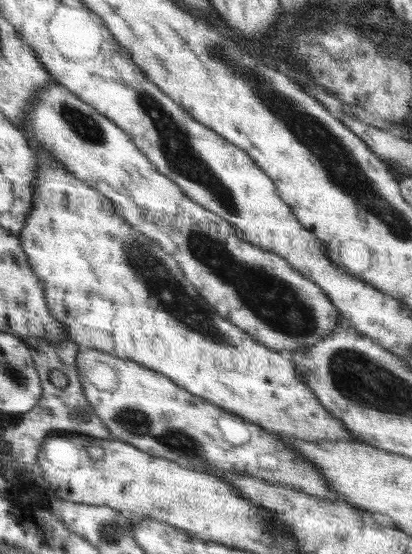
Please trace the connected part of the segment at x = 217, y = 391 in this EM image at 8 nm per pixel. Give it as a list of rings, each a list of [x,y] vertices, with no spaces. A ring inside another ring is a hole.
[[[38,156],[38,170],[32,210],[23,230],[17,234],[20,246],[28,257],[28,265],[42,281],[46,305],[52,316],[62,322],[68,331],[68,340],[82,349],[105,351],[116,358],[130,360],[159,372],[193,395],[256,423],[270,433],[294,436],[304,442],[363,441],[324,409],[314,391],[302,380],[302,375],[296,377],[298,372],[293,357],[260,344],[219,316],[187,280],[174,256],[166,254],[152,239],[118,216],[112,200],[75,178],[62,164],[48,158]],[[100,300],[116,306],[98,310],[90,306]]]

